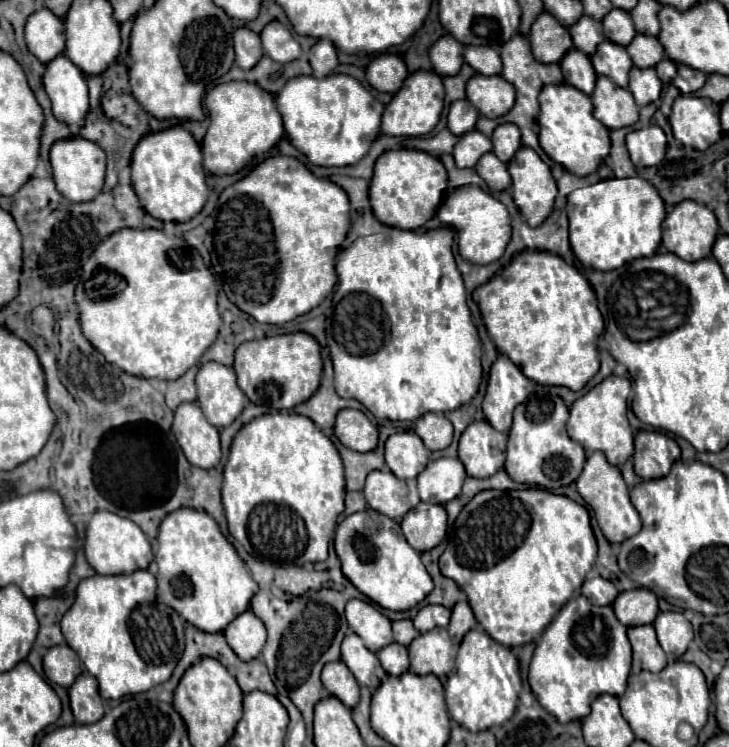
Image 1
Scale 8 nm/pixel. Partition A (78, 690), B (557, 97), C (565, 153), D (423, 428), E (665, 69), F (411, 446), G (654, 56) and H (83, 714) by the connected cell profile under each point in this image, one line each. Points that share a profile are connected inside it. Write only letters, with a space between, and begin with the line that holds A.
A H
B C
D
E
F
G

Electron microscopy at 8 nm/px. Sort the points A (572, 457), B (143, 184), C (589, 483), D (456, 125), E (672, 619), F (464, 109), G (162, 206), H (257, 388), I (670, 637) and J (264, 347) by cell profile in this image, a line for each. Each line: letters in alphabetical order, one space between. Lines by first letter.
A
B G
C
D F
E I
H J

